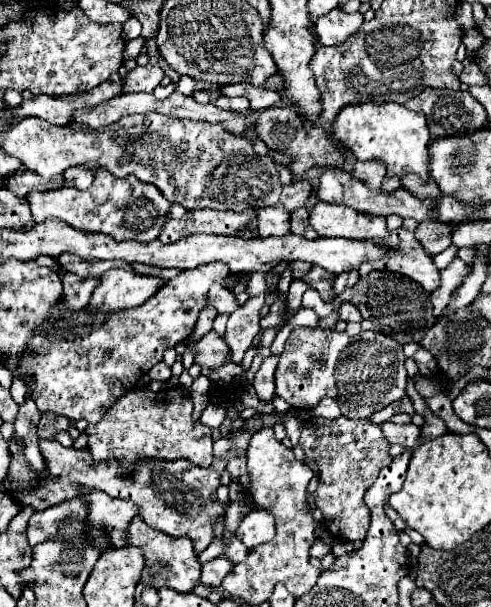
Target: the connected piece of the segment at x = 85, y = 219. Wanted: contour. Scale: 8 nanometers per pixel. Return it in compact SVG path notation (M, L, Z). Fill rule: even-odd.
M104 169L94 175L94 183L86 191L78 191L74 187L62 187L44 193L32 191L28 195L28 203L32 209L32 217L38 223L48 217L58 217L80 231L106 233L116 241L134 239L142 243L158 239L166 223L166 211L170 207L170 201L154 185L142 183L136 177L116 179Z

